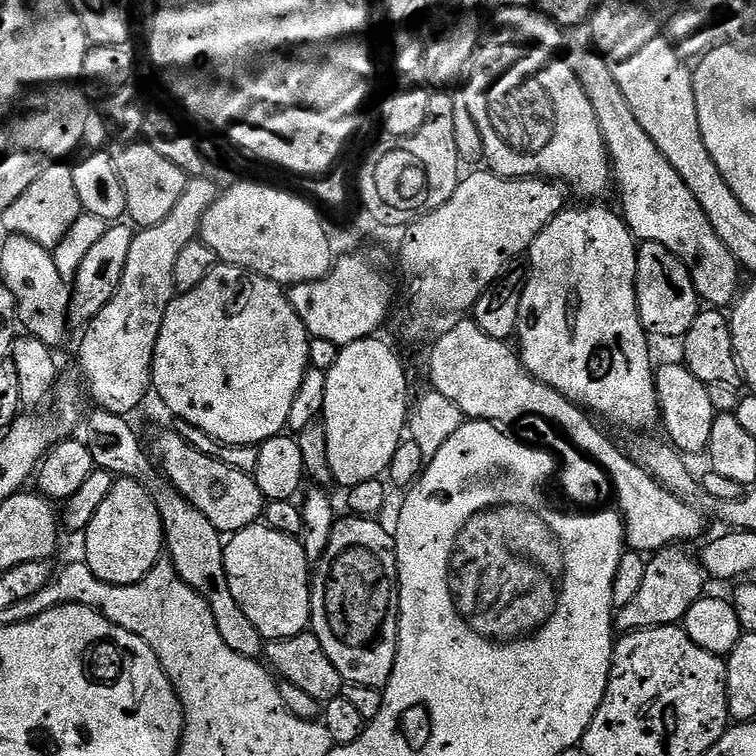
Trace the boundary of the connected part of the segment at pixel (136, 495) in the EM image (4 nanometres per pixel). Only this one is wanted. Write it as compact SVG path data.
M127 478L113 483L110 494L106 494L102 506L98 506L98 514L94 514L94 518L90 518L90 526L83 529L83 536L83 563L88 564L92 573L102 578L102 582L123 588L142 582L153 566L160 563L166 548L164 519L160 517L152 495L137 480Z

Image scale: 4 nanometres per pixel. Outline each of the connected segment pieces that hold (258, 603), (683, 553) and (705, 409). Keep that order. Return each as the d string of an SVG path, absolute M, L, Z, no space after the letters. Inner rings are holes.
M263 522L251 524L246 530L227 537L224 565L234 602L242 606L242 614L254 622L265 641L297 636L309 627L313 573L303 543L297 537L282 534Z
M684 546L662 548L647 561L646 578L637 597L629 605L617 609L614 616L615 627L624 634L638 629L652 629L664 625L677 625L684 619L694 602L705 593L706 573L699 563L692 561L689 549Z
M683 363L660 366L656 371L656 397L660 403L662 428L668 431L667 439L673 448L689 457L707 453L710 432L714 430L717 412L710 402L710 390ZM689 452L689 453L688 453ZM692 455L692 456L691 456Z

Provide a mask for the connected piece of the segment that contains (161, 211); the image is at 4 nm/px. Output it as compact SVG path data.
M128 142L115 149L114 159L118 178L122 178L122 190L126 190L126 216L137 229L158 226L178 206L178 198L186 190L189 177L174 162L162 158L154 146L143 142Z

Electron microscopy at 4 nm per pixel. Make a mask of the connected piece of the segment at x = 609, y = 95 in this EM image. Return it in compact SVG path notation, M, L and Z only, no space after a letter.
M576 48L567 53L566 59L582 90L586 90L590 106L594 106L598 130L608 147L614 188L620 191L619 207L632 235L640 242L658 242L658 246L666 246L666 250L686 266L701 301L716 310L727 309L741 291L742 269L734 254L726 250L722 238L714 234L714 226L710 226L710 218L702 214L698 198L690 194L690 186L678 178L678 170L666 162L662 150L658 150L650 134L642 130L638 118L634 118L634 110L630 110L630 102L626 102L626 94L622 94L614 74L610 74L610 66L604 57L592 50L587 52L584 48Z

